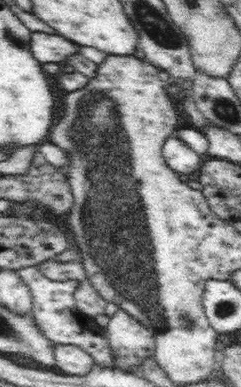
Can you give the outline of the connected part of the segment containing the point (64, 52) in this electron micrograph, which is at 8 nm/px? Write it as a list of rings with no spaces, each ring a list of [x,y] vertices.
[[[32,32],[30,49],[41,64],[67,61],[70,56],[80,54],[80,45],[58,33]]]

